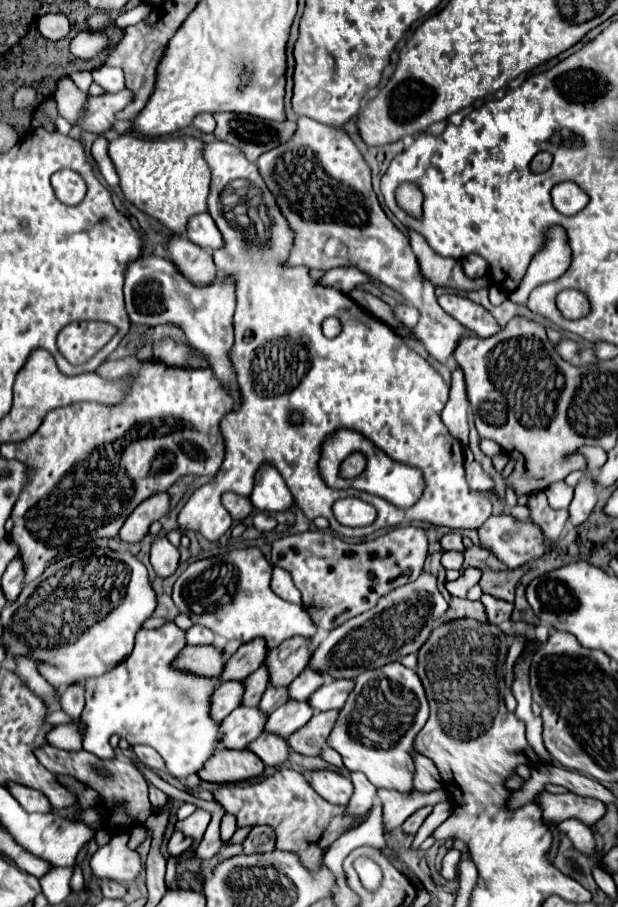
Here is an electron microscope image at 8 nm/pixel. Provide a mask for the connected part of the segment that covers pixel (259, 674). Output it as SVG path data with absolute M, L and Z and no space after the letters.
M264 664L264 666L260 666L256 672L252 672L252 674L244 680L244 684L246 684L246 692L244 692L242 704L244 704L244 706L258 706L262 694L264 694L266 688L270 686L270 684L268 684L268 666Z

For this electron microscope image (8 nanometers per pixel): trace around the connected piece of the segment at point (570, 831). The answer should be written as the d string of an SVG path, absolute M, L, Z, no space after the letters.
M568 818L560 824L560 832L564 832L572 840L574 848L578 852L582 852L584 856L594 856L596 854L596 842L594 842L594 834L592 834L590 826L582 824L576 818Z

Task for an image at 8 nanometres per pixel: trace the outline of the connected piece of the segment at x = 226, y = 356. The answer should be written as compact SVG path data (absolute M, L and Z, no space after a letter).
M140 256L134 260L126 270L126 284L124 284L126 302L132 306L134 312L142 312L142 320L134 320L142 326L158 326L158 324L174 324L178 326L186 340L196 346L208 360L216 380L222 388L232 396L234 408L240 408L242 394L238 390L236 372L230 362L230 350L234 344L232 332L232 314L234 314L234 282L218 274L216 282L206 288L196 288L190 284L168 258L158 256Z

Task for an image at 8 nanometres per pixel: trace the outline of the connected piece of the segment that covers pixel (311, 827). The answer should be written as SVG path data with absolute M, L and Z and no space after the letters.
M280 768L272 776L248 786L220 786L212 790L212 796L228 814L236 816L238 828L260 824L270 826L276 834L276 850L296 852L300 860L304 860L304 856L316 856L316 846L330 846L362 818L350 814L346 806L328 804L324 798L316 796L306 776L288 768Z

